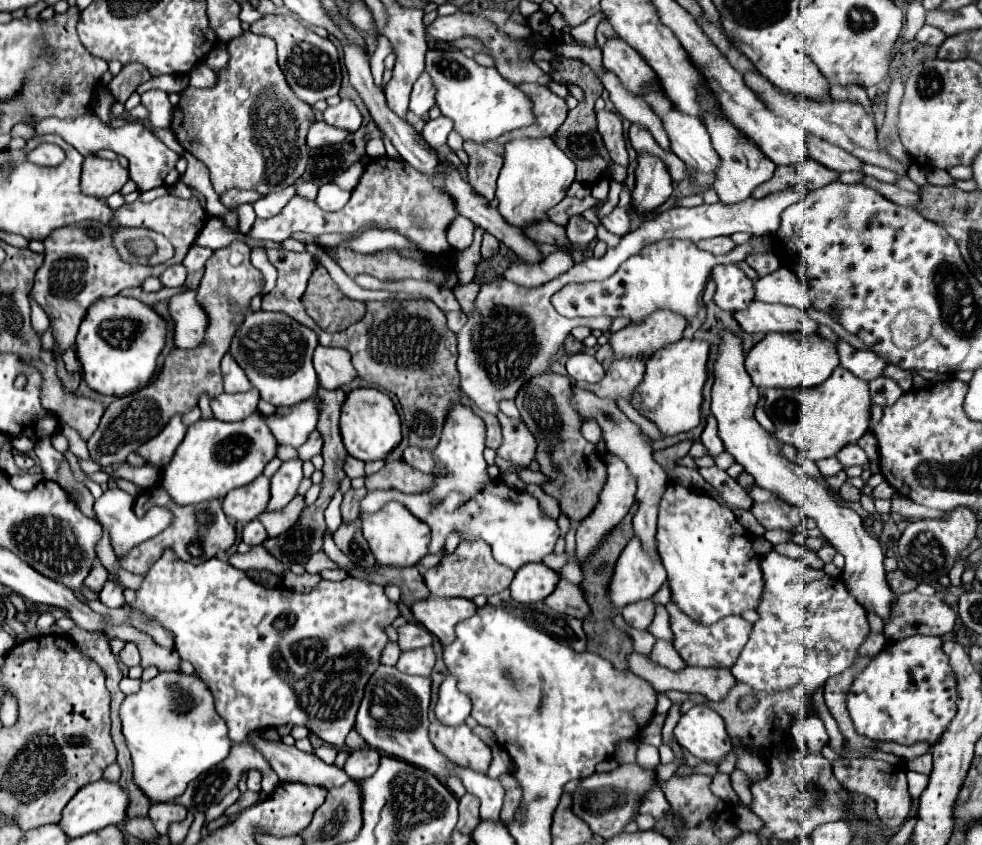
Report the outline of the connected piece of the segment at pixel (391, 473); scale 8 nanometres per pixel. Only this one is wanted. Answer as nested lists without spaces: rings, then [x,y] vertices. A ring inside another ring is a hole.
[[[403,460],[387,462],[379,472],[365,476],[367,490],[397,488],[401,492],[421,492],[425,488],[425,484],[433,484],[431,478],[419,470],[413,470]]]

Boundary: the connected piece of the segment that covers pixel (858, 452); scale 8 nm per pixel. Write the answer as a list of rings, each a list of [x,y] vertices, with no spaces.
[[[847,444],[845,448],[841,448],[841,452],[837,452],[835,456],[843,466],[863,466],[867,462],[865,452],[857,446],[857,444]]]

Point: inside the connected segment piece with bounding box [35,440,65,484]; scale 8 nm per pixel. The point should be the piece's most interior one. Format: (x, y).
(50, 460)

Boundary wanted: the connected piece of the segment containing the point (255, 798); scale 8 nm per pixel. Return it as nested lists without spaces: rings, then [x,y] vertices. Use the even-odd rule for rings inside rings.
[[[245,792],[245,794],[241,794],[241,798],[233,804],[233,806],[229,806],[227,810],[225,810],[225,814],[229,814],[229,816],[233,816],[233,814],[239,814],[241,810],[245,810],[245,808],[249,808],[249,806],[253,806],[253,804],[257,804],[259,802],[259,794],[255,794],[255,792]]]

